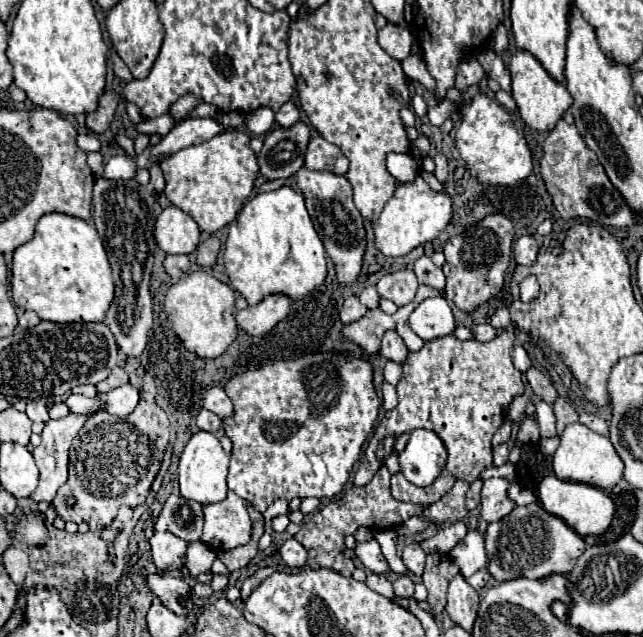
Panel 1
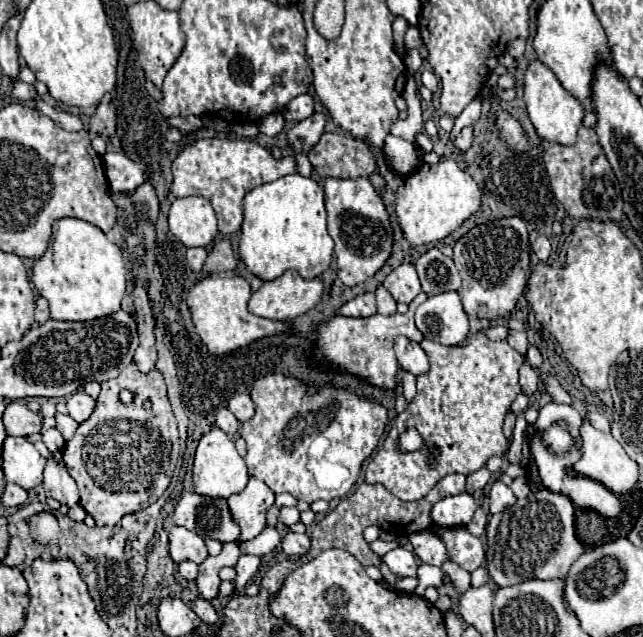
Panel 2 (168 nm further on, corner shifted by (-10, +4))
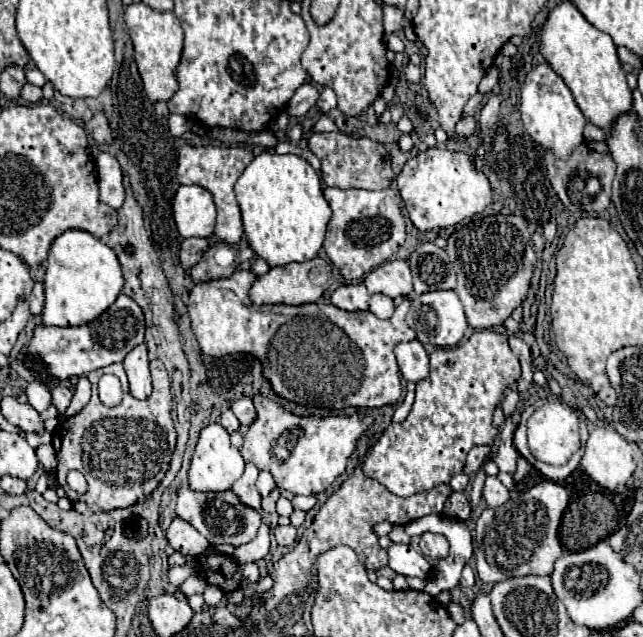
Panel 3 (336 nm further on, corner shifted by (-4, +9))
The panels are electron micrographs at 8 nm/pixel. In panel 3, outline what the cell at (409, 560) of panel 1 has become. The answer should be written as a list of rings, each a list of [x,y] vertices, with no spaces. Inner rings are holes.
[[[422,533],[420,535],[420,551],[424,557],[430,559],[442,559],[448,555],[448,539],[444,535],[436,535],[436,533]]]

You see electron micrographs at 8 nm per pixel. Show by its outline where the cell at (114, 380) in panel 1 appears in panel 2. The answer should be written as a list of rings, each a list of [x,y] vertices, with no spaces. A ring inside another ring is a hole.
[[[131,362],[116,378],[101,383],[96,410],[84,424],[78,426],[76,434],[68,442],[68,448],[64,450],[66,468],[70,476],[76,480],[80,490],[80,504],[96,520],[98,526],[116,526],[122,520],[122,516],[142,510],[152,502],[156,502],[170,484],[176,460],[178,460],[178,428],[166,396],[164,378],[160,376],[158,370],[147,374],[141,373],[134,362]],[[121,389],[136,393],[136,400],[130,406],[120,404]],[[146,400],[150,400],[152,404],[148,410],[144,408]]]

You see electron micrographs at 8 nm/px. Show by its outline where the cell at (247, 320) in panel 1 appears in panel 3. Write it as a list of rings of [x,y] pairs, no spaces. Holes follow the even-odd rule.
[[[314,257],[304,263],[288,263],[282,267],[272,267],[266,275],[258,277],[250,291],[250,299],[256,305],[264,303],[286,303],[286,305],[302,305],[314,303],[320,295],[332,285],[332,263],[322,257]]]

